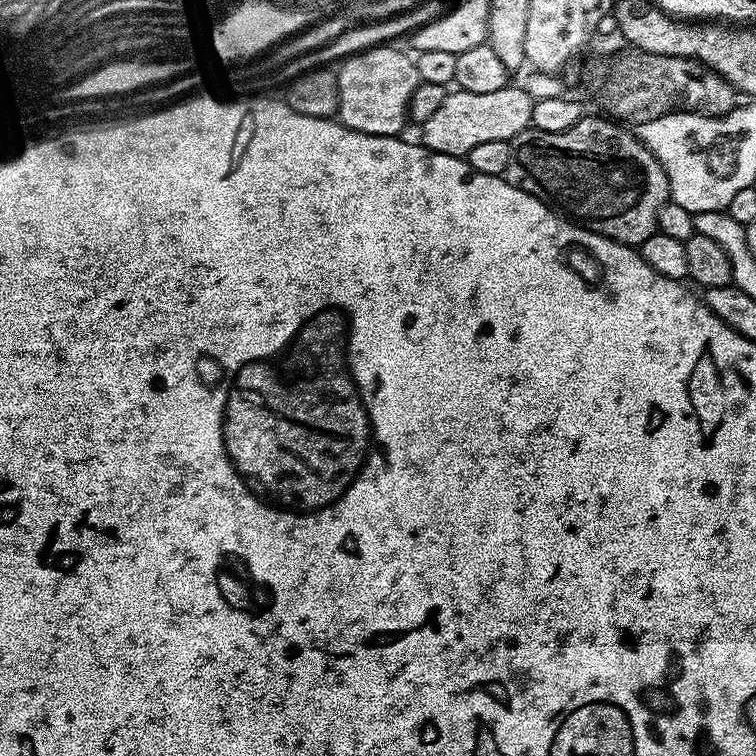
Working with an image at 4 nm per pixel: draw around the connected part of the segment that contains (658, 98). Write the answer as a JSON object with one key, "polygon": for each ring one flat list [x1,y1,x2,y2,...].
{"polygon":[[627,50,591,66,590,76,597,88,596,96,609,117,628,124,644,124,665,113,683,110,702,112,704,115,723,116,735,107,736,91,716,72,710,71,696,60,656,55,649,52]]}

